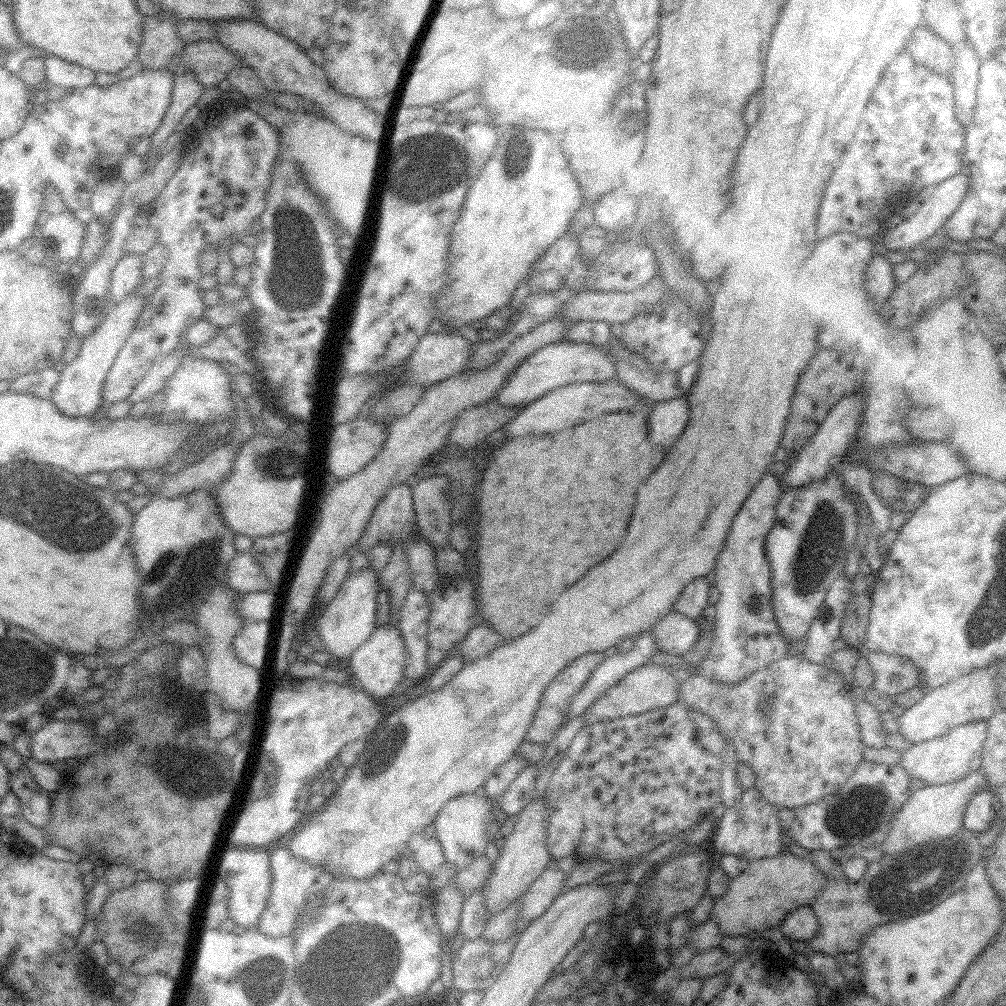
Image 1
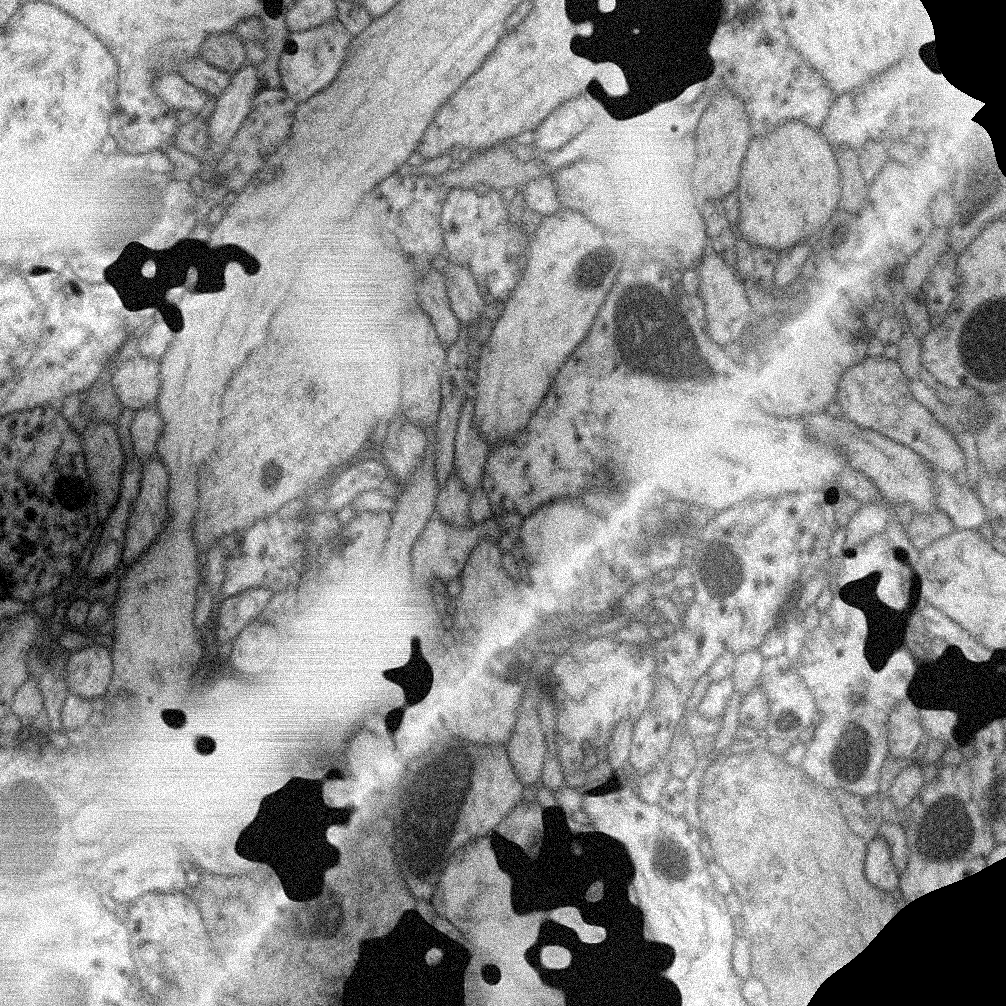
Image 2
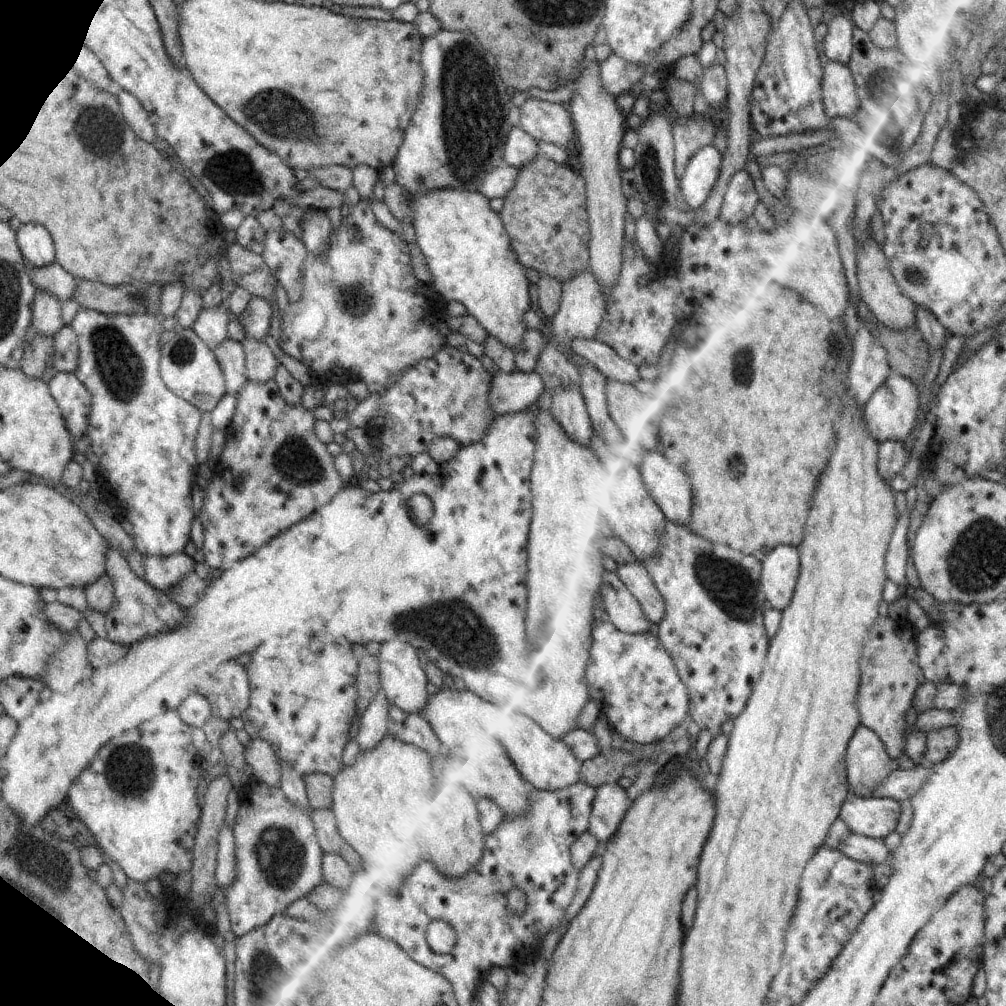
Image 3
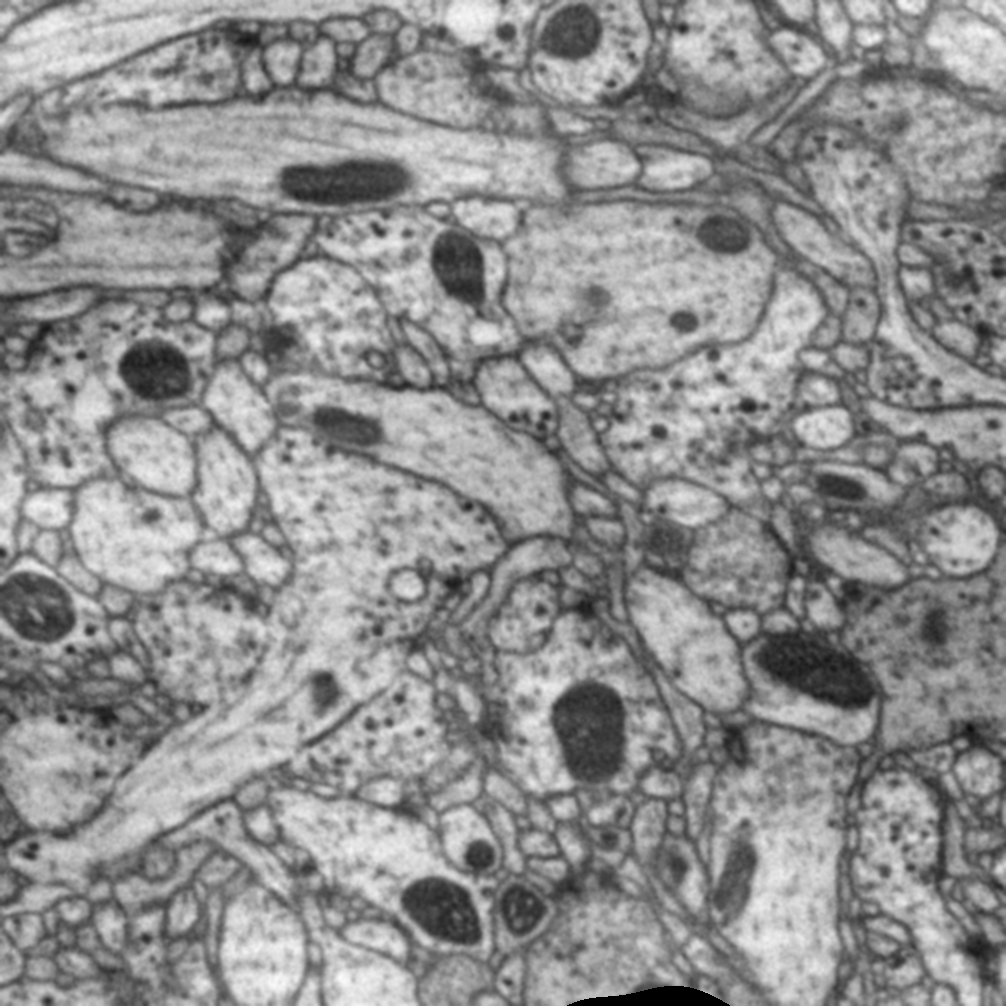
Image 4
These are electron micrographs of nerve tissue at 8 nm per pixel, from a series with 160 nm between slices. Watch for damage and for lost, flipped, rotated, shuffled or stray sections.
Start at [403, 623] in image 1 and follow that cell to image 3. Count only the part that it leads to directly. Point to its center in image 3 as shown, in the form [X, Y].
[740, 199]

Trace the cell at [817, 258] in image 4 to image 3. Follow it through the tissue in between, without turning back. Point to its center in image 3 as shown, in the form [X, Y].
[892, 309]

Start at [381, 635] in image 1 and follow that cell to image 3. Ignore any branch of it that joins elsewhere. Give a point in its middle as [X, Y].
[699, 178]

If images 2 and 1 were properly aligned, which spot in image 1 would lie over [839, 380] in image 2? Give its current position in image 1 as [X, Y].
[322, 21]

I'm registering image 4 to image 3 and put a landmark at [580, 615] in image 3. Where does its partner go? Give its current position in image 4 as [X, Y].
[387, 390]

